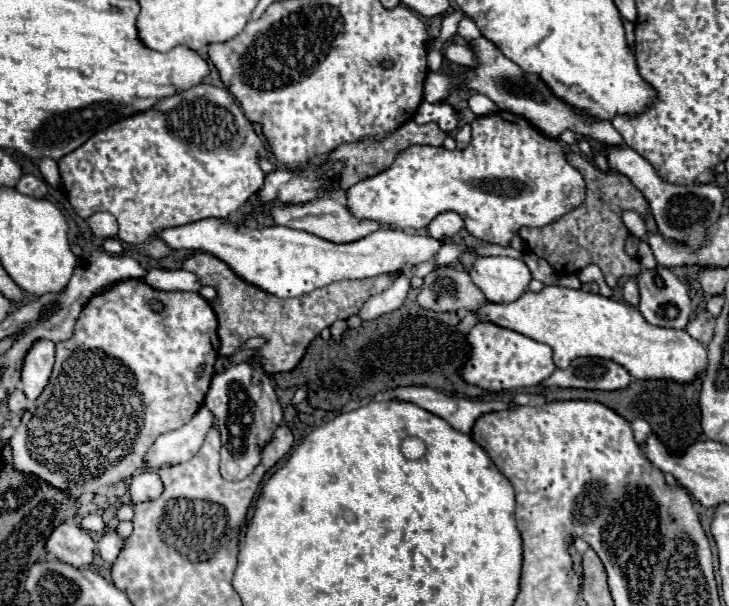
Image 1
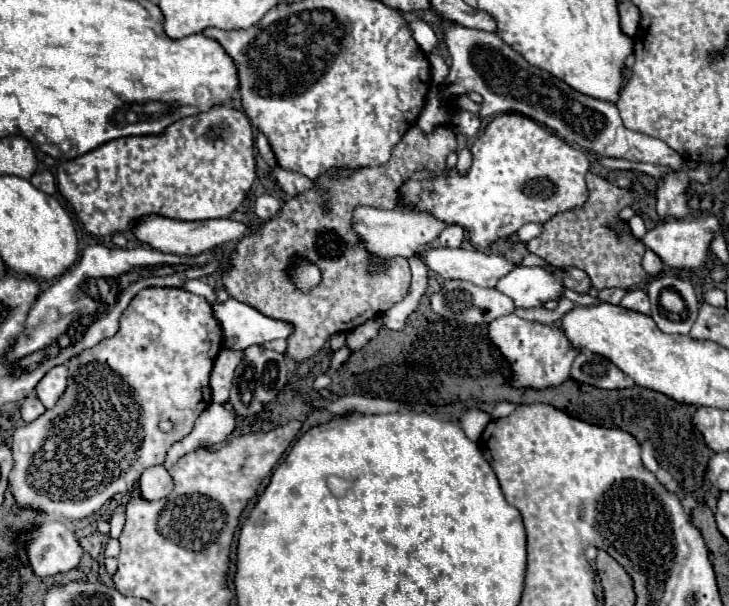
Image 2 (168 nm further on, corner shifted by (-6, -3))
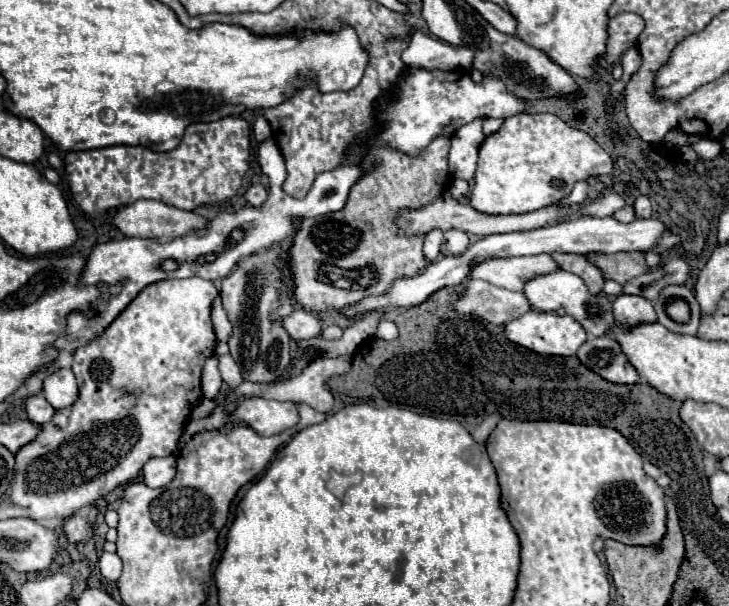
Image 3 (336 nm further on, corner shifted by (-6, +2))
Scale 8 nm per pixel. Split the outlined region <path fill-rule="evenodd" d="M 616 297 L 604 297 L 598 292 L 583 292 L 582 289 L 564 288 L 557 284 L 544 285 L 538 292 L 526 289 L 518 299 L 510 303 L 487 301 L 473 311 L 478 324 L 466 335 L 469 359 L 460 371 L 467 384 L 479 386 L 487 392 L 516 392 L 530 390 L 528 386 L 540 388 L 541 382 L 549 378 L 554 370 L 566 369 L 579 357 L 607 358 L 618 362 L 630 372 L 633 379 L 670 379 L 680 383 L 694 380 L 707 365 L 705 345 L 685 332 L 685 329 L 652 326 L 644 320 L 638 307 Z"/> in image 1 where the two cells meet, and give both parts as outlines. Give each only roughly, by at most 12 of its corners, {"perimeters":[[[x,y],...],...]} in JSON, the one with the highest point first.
{"perimeters":[[[544,285],[487,301],[480,322],[548,344],[557,369],[618,362],[633,379],[694,380],[705,345],[638,307]],[[489,322],[466,335],[467,384],[540,388],[557,370],[548,344]]]}

